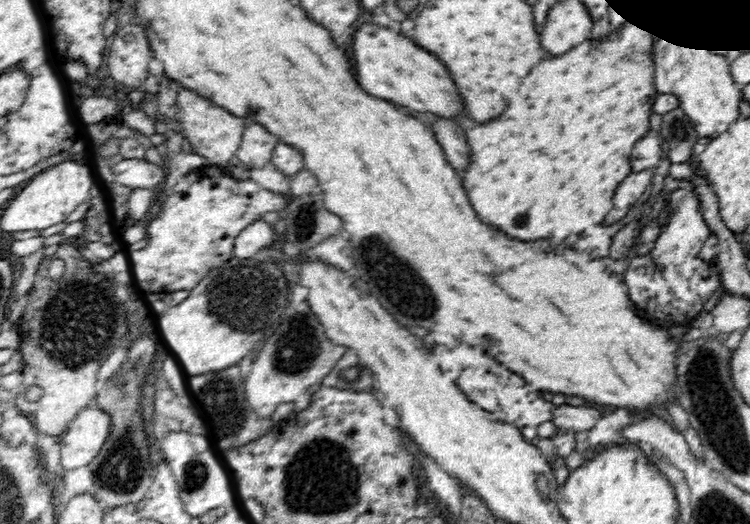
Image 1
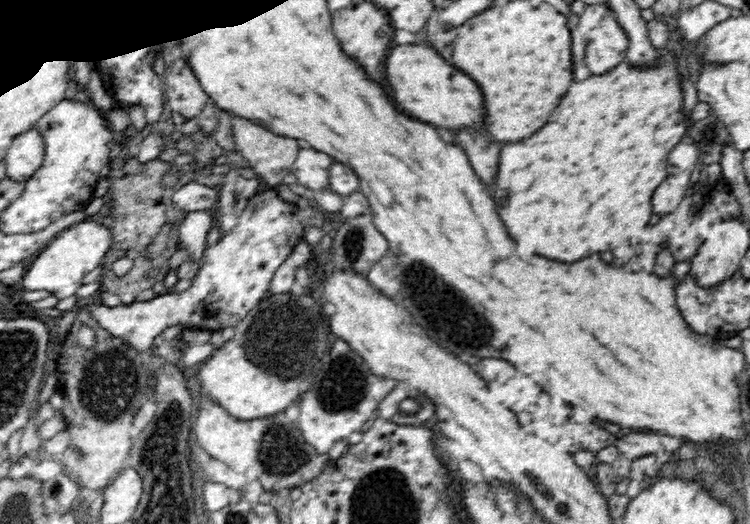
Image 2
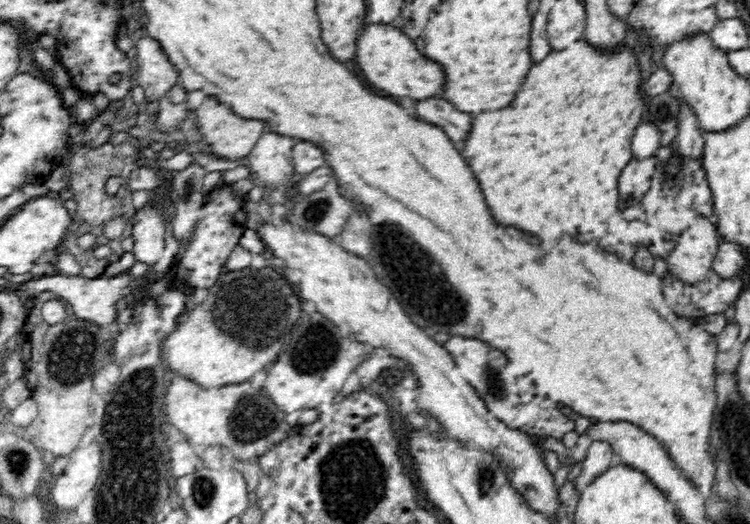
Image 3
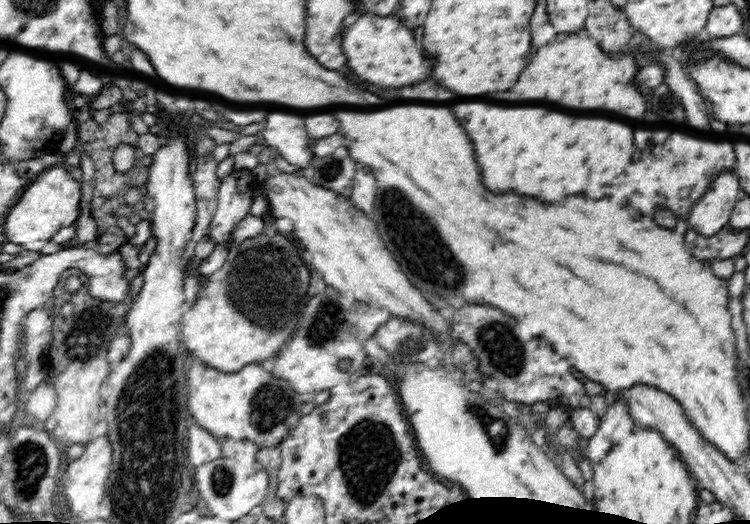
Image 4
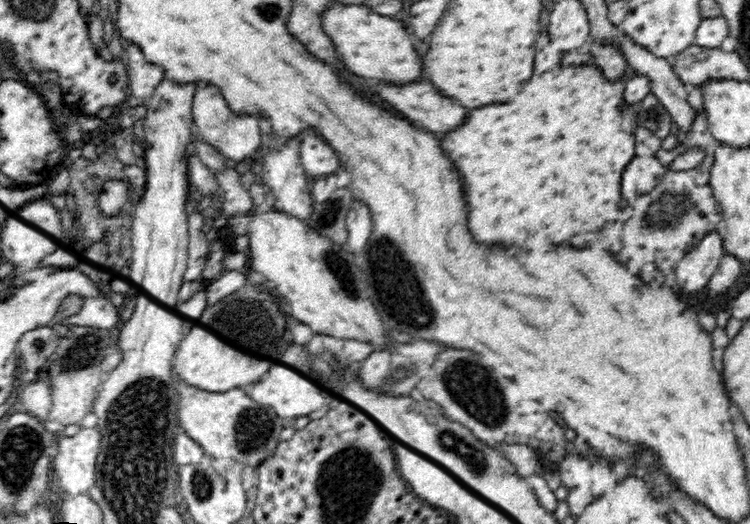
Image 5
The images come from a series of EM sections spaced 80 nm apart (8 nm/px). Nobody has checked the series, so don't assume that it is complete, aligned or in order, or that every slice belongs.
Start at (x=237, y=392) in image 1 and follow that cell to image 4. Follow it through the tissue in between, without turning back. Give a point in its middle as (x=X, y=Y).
(x=268, y=410)

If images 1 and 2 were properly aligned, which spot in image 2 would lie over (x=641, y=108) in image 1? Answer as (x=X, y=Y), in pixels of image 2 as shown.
(x=681, y=116)

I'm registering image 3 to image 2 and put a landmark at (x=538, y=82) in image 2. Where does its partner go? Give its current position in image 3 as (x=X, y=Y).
(x=504, y=61)

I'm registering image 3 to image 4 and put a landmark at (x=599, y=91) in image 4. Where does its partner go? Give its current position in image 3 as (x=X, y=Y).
(x=593, y=103)

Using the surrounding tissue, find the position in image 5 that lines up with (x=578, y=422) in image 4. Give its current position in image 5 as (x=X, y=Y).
(x=564, y=462)

